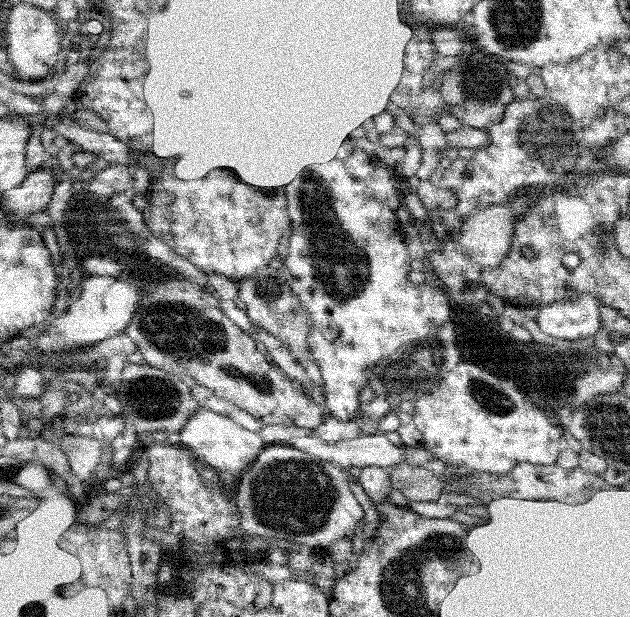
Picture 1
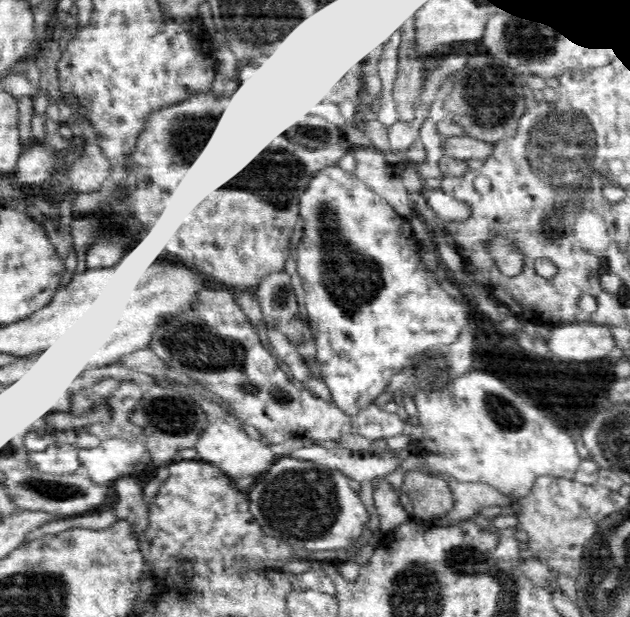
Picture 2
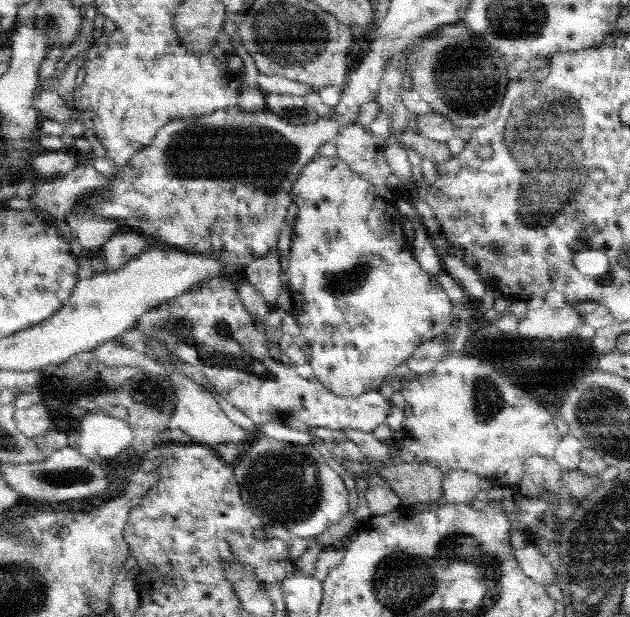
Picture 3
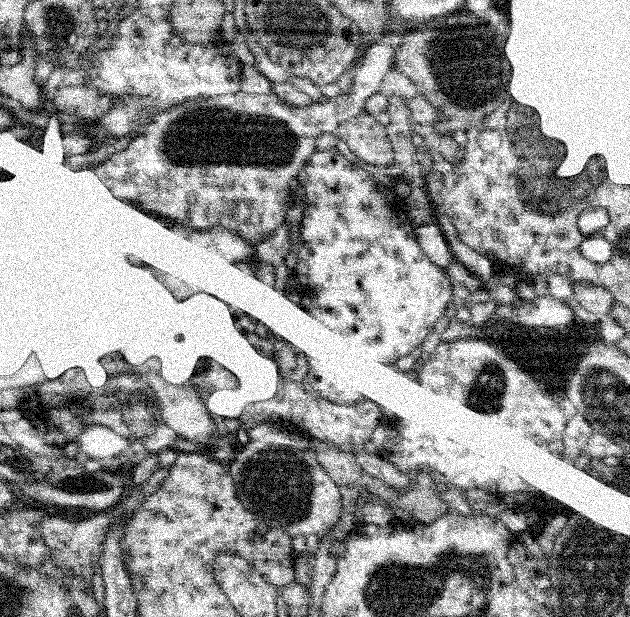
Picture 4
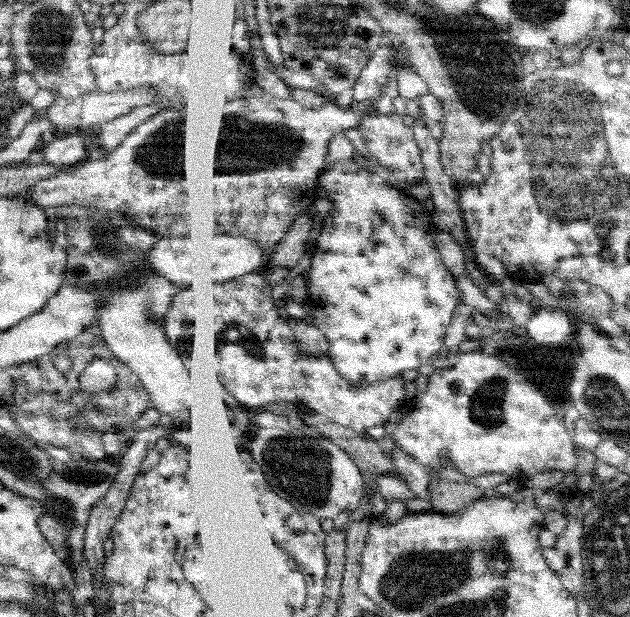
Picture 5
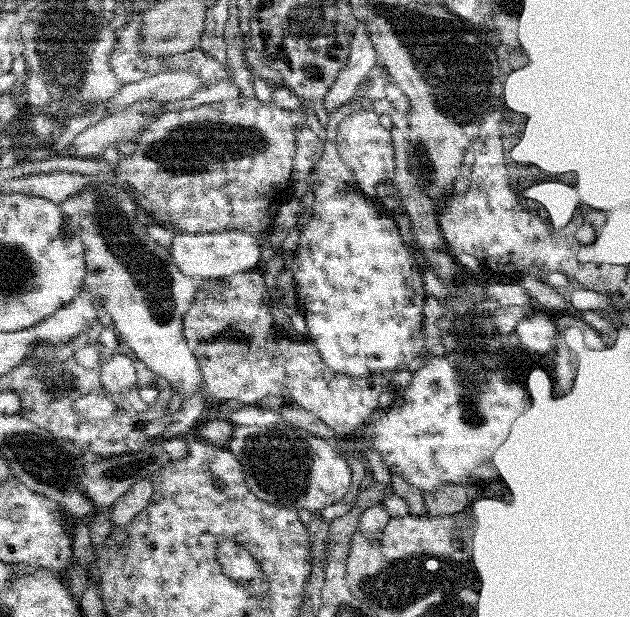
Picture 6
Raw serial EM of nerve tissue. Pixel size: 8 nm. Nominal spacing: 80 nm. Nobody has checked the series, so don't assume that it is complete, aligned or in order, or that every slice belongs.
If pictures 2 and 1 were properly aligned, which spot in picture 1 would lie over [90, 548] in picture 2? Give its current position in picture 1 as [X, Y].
[79, 537]

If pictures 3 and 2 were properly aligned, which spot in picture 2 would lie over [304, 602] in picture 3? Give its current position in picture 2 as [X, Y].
[315, 613]

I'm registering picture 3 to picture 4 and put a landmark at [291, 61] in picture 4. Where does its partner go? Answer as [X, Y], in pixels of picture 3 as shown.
[287, 69]

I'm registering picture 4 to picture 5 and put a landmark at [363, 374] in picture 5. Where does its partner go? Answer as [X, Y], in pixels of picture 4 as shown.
[340, 389]

